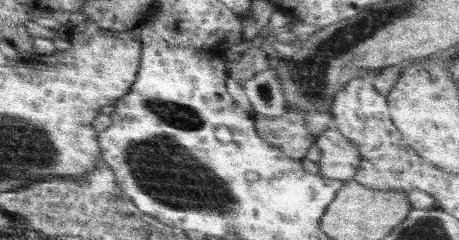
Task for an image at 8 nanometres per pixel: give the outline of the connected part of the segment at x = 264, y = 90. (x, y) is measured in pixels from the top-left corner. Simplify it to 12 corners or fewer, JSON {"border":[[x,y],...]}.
{"border":[[268,68],[242,84],[254,114],[286,112],[276,70]]}

